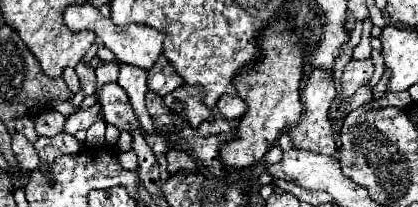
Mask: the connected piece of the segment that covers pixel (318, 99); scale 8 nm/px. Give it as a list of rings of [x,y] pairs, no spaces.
[[[313,70],[301,92],[301,104],[303,104],[301,122],[291,126],[288,131],[297,148],[329,156],[335,152],[331,120],[327,116],[333,98],[335,98],[333,78],[323,70]]]

